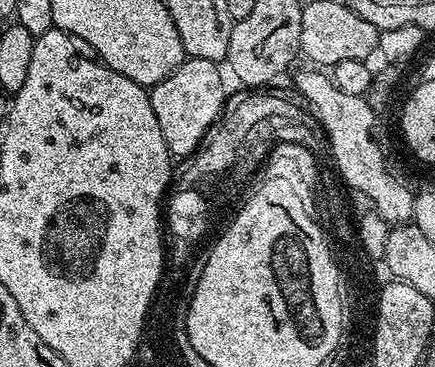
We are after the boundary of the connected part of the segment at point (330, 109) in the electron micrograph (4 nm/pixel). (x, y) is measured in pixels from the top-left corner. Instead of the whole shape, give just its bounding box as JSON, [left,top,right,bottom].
[296,68,416,224]

